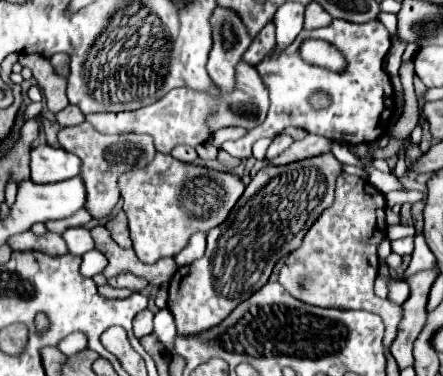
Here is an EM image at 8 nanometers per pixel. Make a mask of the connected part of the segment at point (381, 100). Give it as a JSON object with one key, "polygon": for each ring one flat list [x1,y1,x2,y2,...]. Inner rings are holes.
{"polygon":[[332,20,332,24,324,28,302,30,288,48,278,54,272,52,260,64,256,64,256,70,270,94,270,112,266,122,254,130,248,130,240,140,224,142,222,148,228,154,244,160,252,154,252,144,258,138,276,138,288,126,298,126,310,134,318,134,344,144,378,140,382,134,386,134,388,120,394,112,394,106,390,102,390,78,384,70,384,59,391,47,390,40,389,33,380,20,372,20,366,24],[308,38,320,38,334,44,348,60,346,72,334,74,326,68,306,64,300,58,300,44],[314,90,326,90,332,98,332,106,326,110,312,110,308,106,308,96]]}

